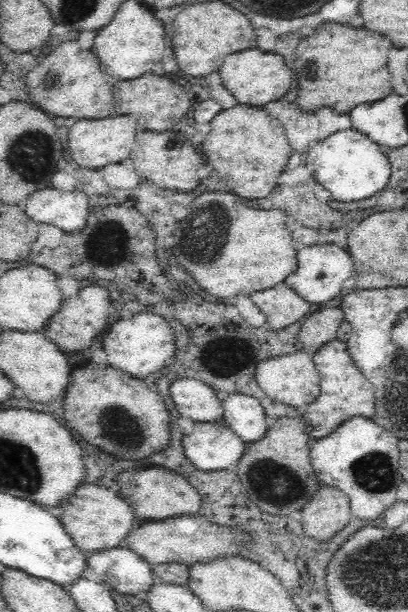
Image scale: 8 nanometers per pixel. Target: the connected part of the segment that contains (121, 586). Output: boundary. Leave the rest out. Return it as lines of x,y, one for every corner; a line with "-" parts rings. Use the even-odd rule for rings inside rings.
127,546
88,555
88,567
112,590
126,595
147,592
157,581
153,569

